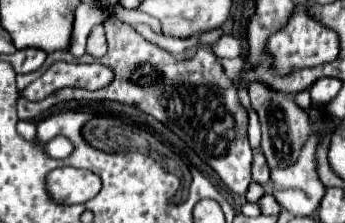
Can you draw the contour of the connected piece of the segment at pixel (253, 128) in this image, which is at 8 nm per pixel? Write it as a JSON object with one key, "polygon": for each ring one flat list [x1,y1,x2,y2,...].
{"polygon":[[249,111,249,143,253,149,259,147,261,141,261,129,259,129,259,117,255,111]]}

